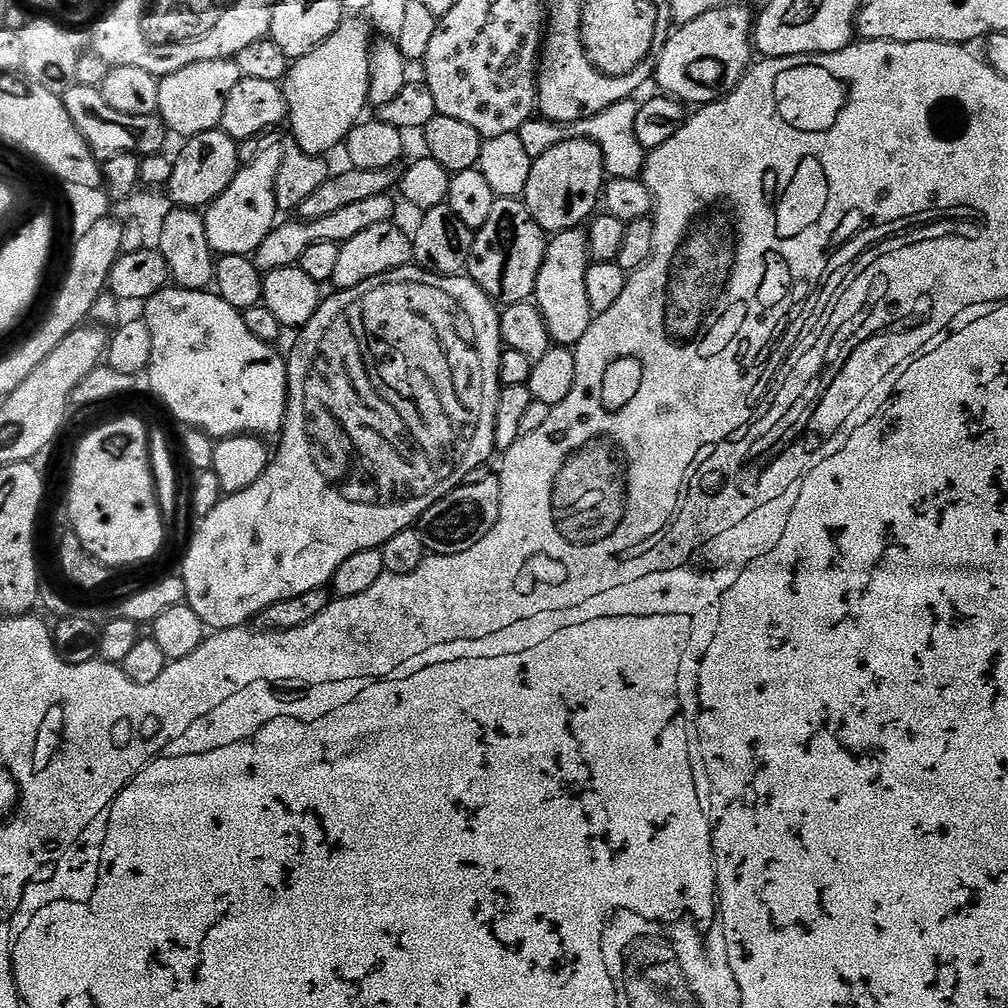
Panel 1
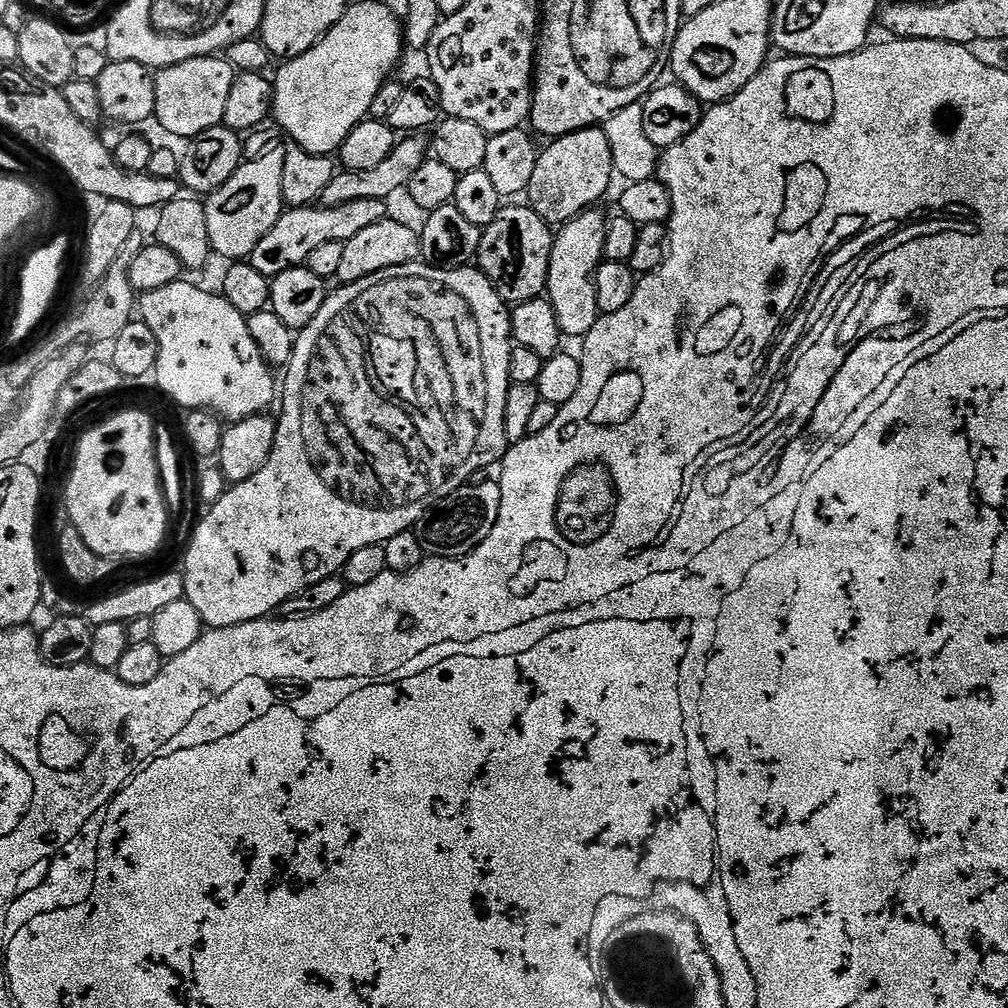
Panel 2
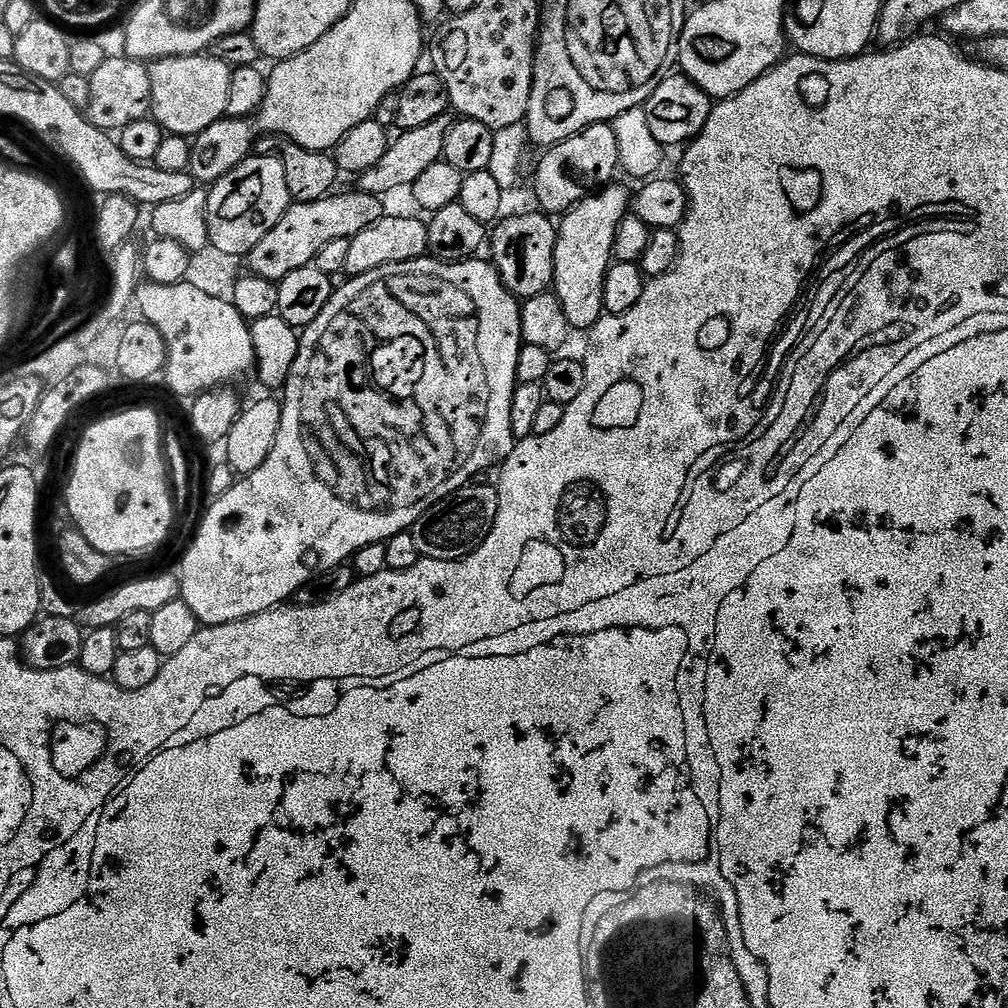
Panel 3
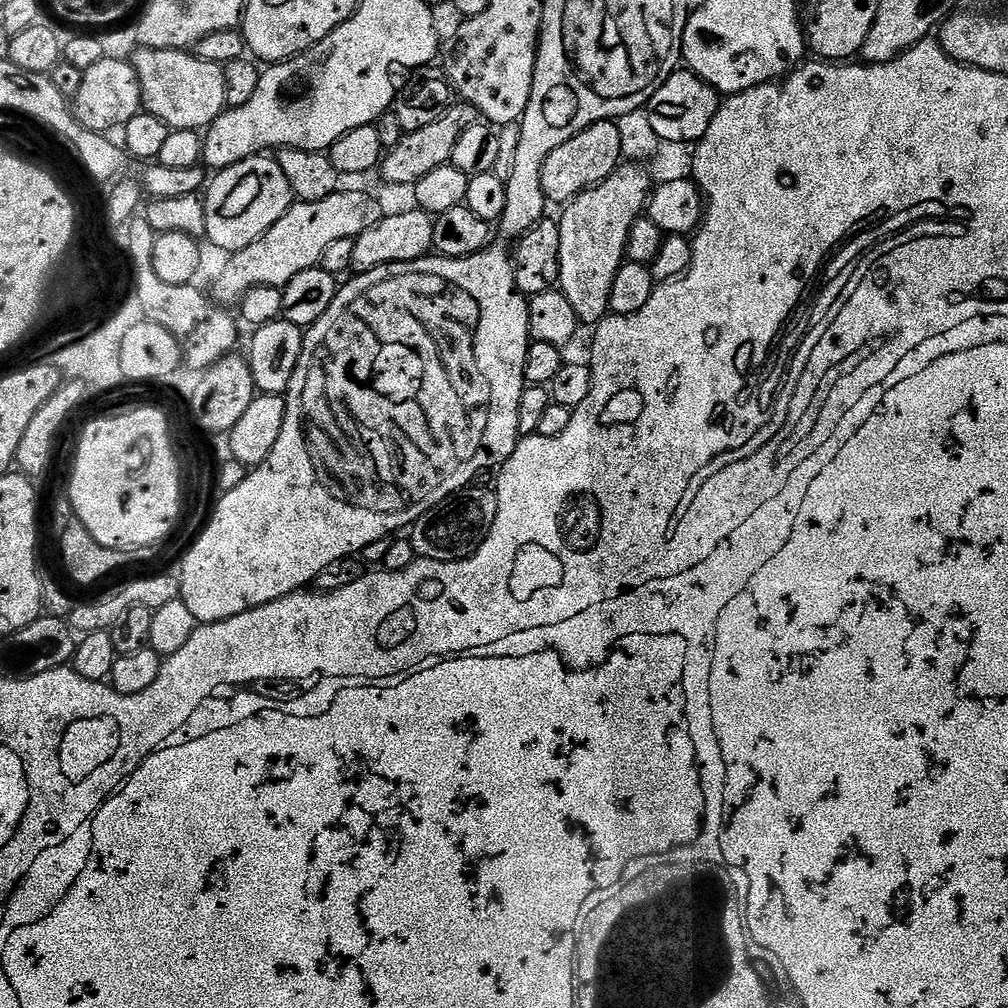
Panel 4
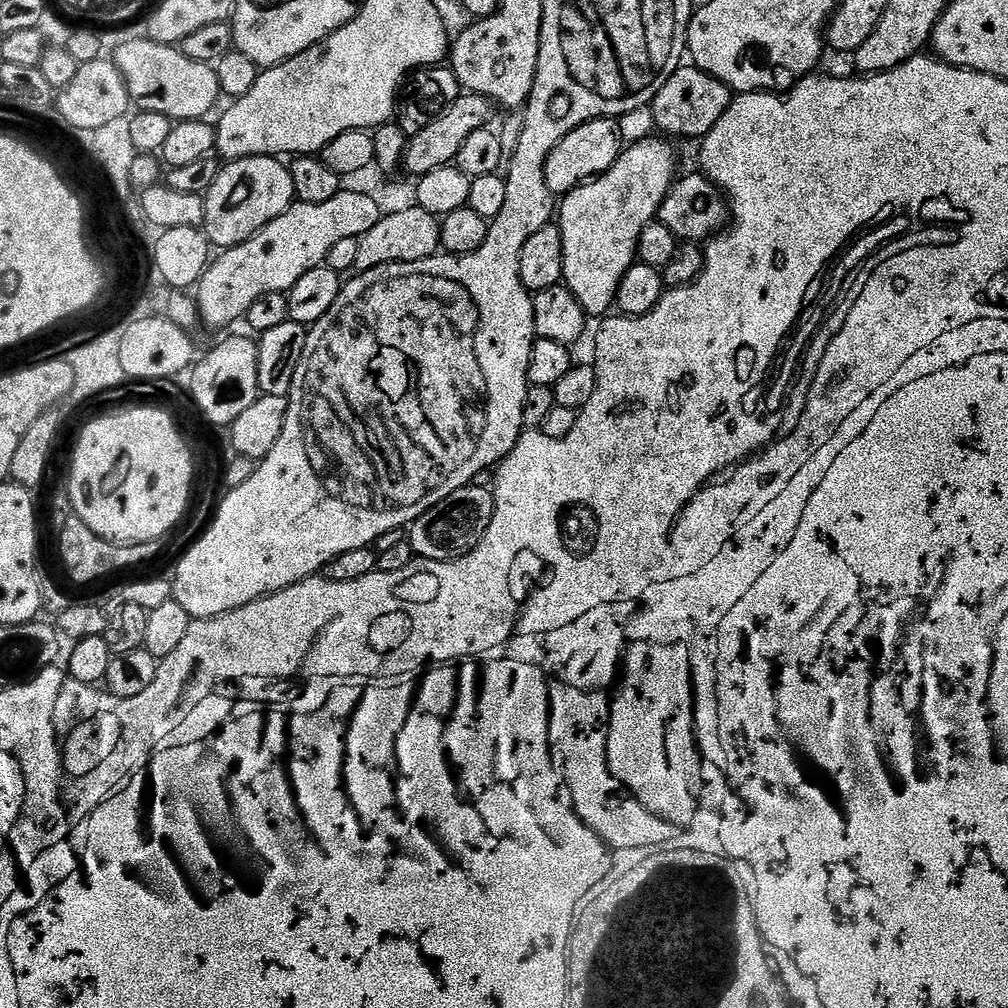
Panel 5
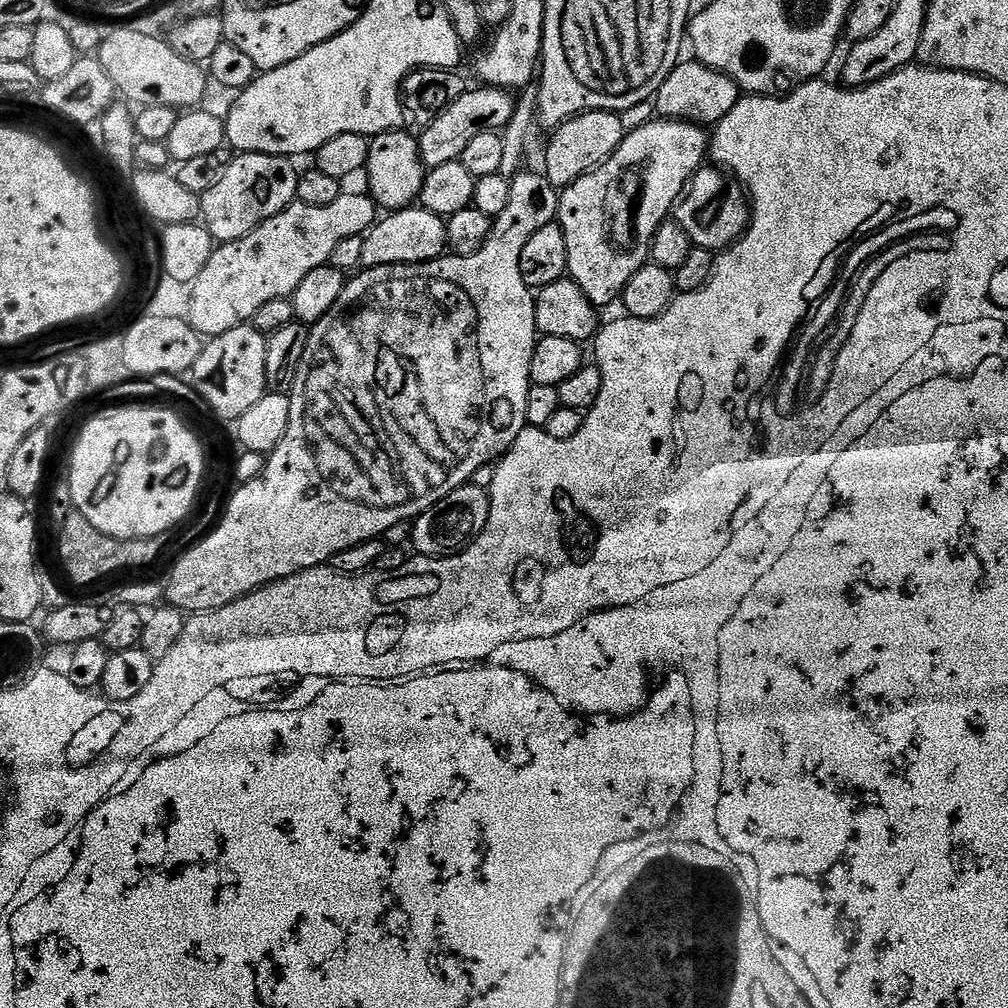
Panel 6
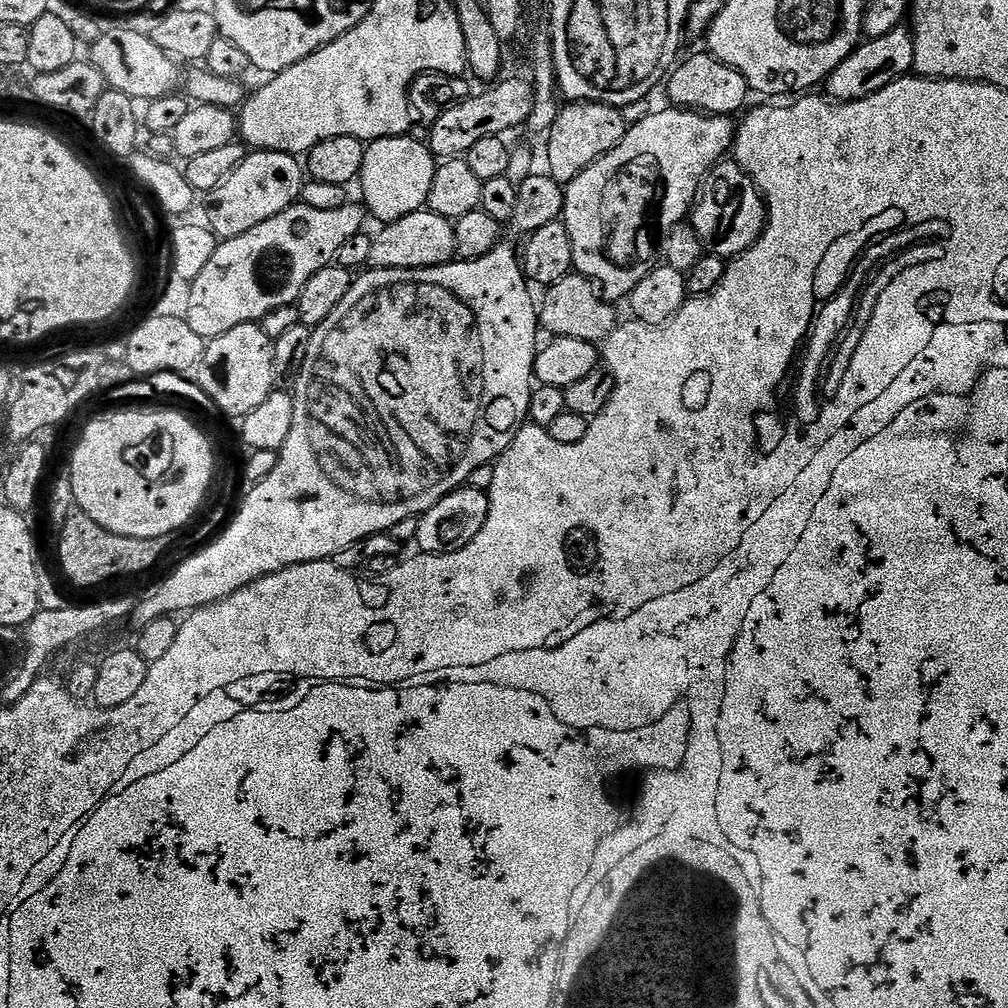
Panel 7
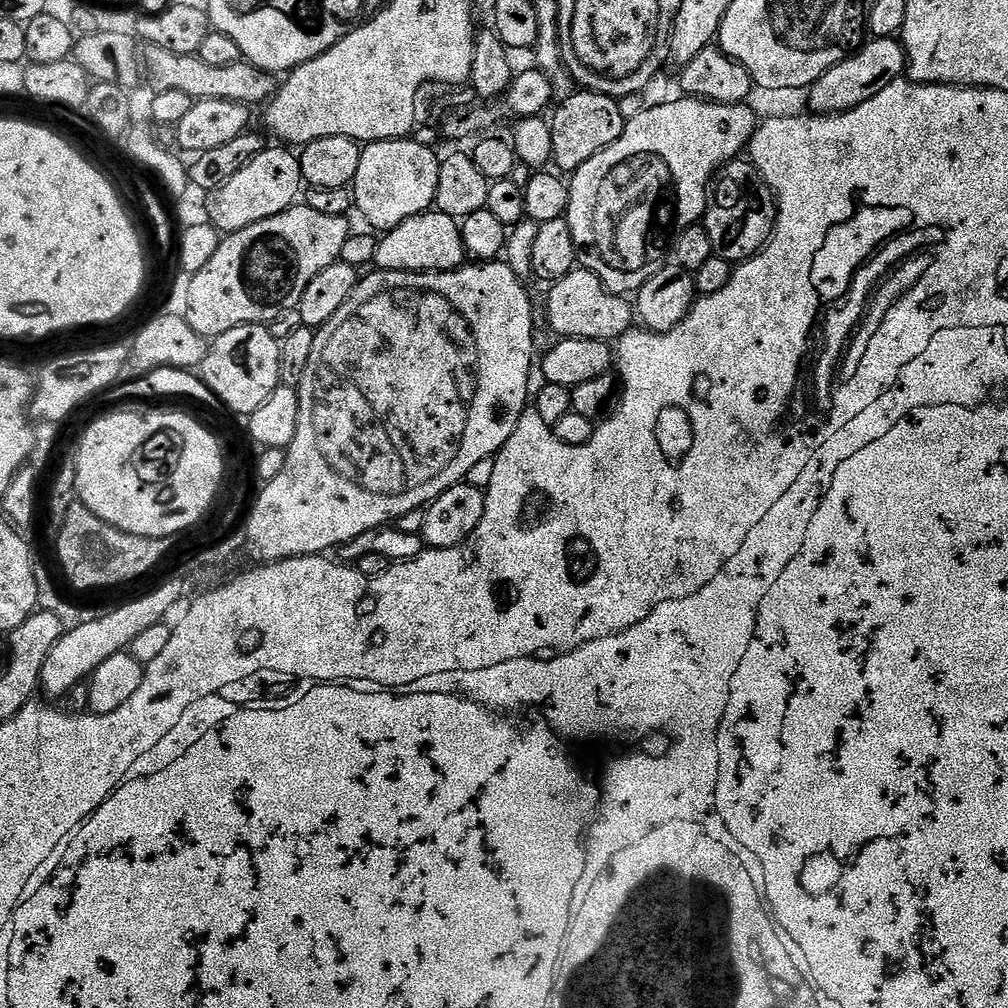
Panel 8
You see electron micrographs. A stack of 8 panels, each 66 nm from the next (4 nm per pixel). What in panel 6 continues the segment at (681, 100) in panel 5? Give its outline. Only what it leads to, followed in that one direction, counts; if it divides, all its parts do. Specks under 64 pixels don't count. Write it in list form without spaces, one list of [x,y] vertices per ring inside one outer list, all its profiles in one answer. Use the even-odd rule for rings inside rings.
[[[681,62],[662,82],[654,97],[654,108],[665,120],[686,120],[689,124],[714,126],[742,99],[742,89],[726,74],[699,62]]]

